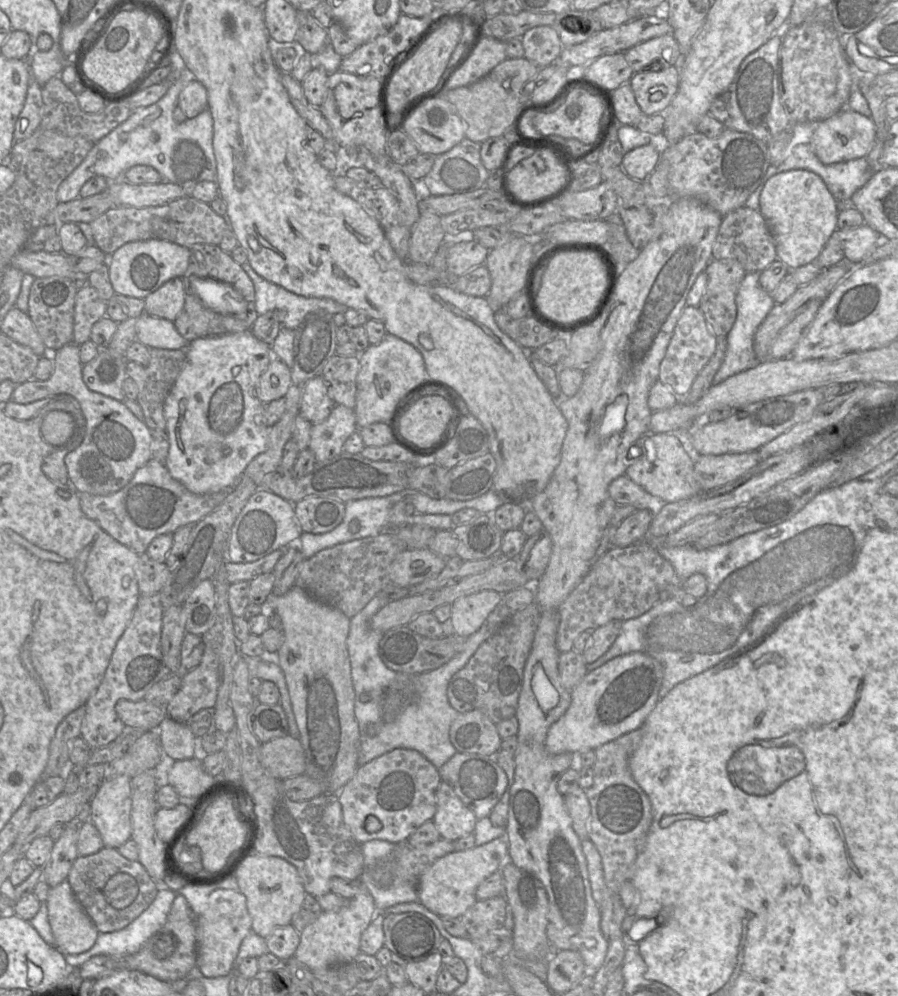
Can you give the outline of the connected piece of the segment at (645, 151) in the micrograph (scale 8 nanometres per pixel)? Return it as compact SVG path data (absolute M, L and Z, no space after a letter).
M650 143L624 153L621 167L632 179L645 181L654 171L661 157L661 145Z

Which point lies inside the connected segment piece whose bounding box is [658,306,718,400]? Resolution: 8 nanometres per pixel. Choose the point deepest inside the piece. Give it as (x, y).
(692, 344)

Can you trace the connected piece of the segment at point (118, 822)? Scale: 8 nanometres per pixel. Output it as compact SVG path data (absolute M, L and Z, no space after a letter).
M107 775L90 800L90 821L98 829L105 847L118 848L131 839L131 778Z

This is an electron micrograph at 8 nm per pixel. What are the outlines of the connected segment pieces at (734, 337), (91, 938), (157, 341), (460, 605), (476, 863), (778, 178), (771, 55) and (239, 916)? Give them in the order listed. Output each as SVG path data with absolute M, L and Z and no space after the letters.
M746 273L736 295L737 316L735 323L726 337L726 353L722 364L716 372L712 384L716 385L732 375L750 369L759 362L755 355L754 336L768 313L776 304L772 294L766 292L759 283L760 273Z
M67 879L50 887L45 903L55 946L63 954L77 955L93 947L99 931L76 900Z
M143 313L136 322L136 340L148 348L185 349L188 342L177 331L173 321Z
M482 590L456 599L451 604L452 634L467 638L476 632L502 600L503 594L495 590Z
M507 835L469 850L453 851L435 860L419 877L419 902L440 917L460 918L477 901L478 886L491 874L500 871L508 860Z
M789 170L772 176L760 195L759 211L774 239L777 258L790 270L816 263L838 229L838 201L823 180L808 170Z
M784 29L779 34L773 34L762 46L750 53L741 62L728 89L714 99L709 109L709 114L721 122L725 128L749 133L765 144L769 144L780 132L792 124L781 104L778 89L778 54L783 36Z
M217 889L213 891L202 906L201 913L196 916L197 966L208 978L226 976L233 971L233 963L237 957L242 940L250 933L251 917L247 908L246 897L239 891Z

